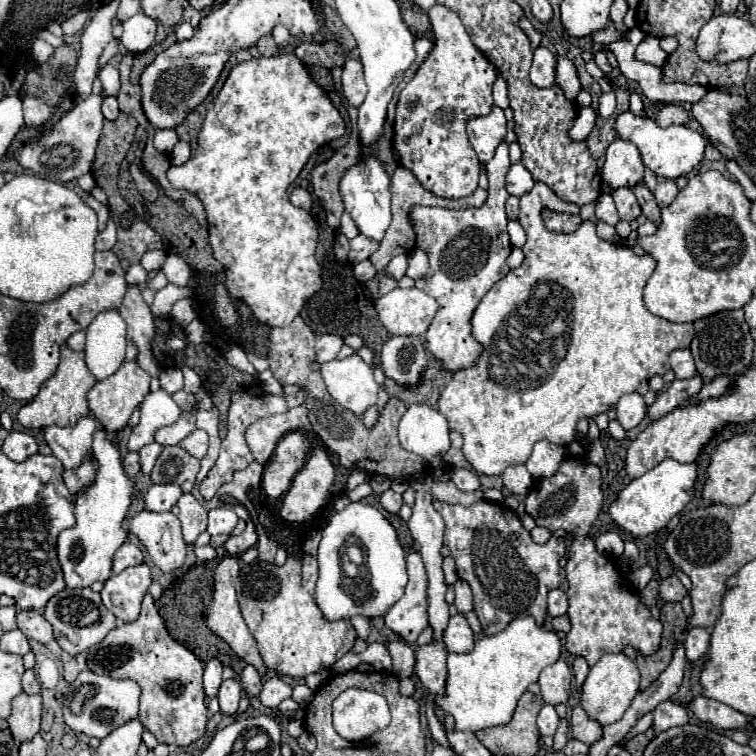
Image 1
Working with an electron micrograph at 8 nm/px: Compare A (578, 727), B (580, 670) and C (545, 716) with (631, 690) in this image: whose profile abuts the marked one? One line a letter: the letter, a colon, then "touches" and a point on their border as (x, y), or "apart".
A: touches (589, 714)
B: touches (585, 680)
C: apart

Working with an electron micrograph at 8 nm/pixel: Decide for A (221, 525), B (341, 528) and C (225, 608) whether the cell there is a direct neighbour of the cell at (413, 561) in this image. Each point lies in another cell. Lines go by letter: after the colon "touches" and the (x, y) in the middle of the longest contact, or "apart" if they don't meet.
A: apart
B: touches (405, 586)
C: apart

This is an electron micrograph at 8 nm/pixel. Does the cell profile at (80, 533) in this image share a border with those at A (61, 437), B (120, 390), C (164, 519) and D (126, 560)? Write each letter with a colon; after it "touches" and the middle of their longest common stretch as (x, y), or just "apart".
A: touches (92, 441)
B: touches (106, 429)
C: touches (126, 526)
D: touches (115, 554)

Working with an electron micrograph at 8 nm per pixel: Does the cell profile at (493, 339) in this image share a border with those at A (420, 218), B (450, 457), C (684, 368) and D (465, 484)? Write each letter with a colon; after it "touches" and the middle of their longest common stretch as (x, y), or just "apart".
A: touches (471, 324)
B: touches (461, 435)
C: touches (672, 351)
D: touches (476, 472)

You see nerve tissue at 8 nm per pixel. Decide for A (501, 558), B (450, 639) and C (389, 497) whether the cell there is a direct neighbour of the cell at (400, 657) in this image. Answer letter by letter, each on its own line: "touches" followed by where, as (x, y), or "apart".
A: apart
B: apart
C: apart

